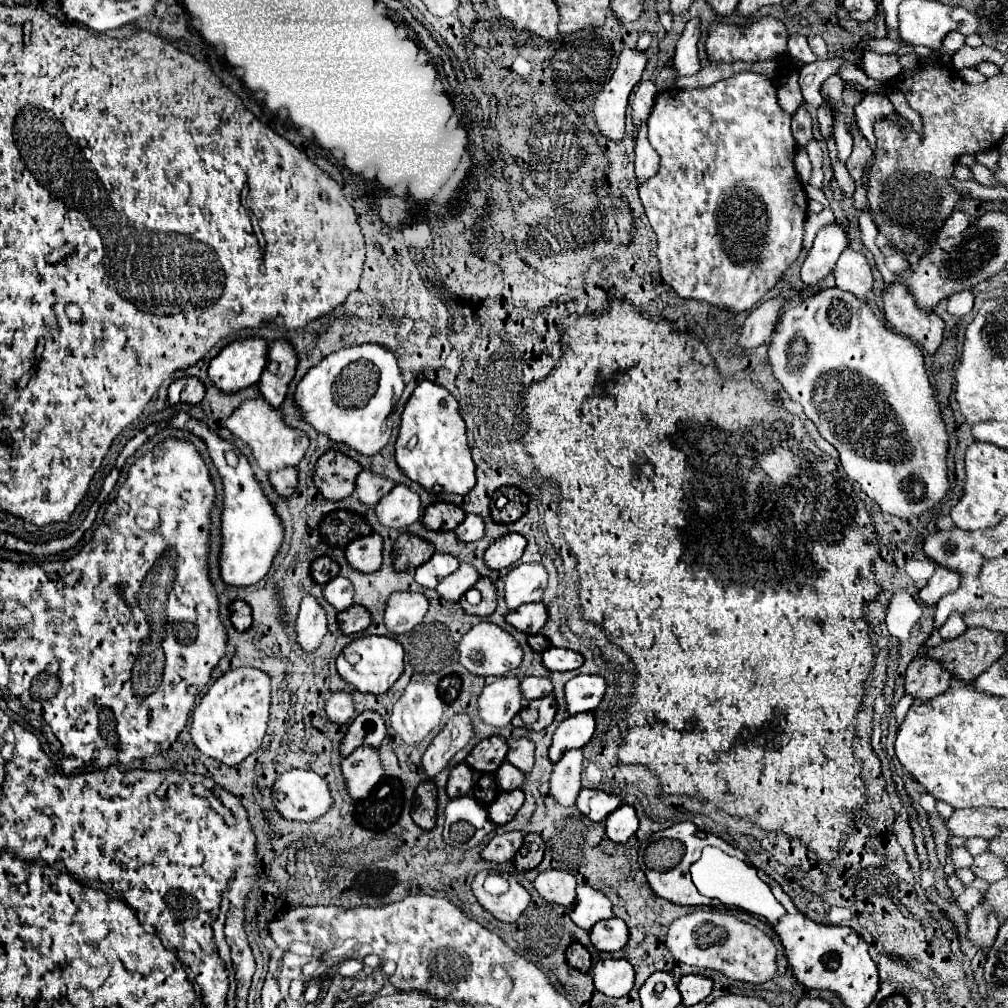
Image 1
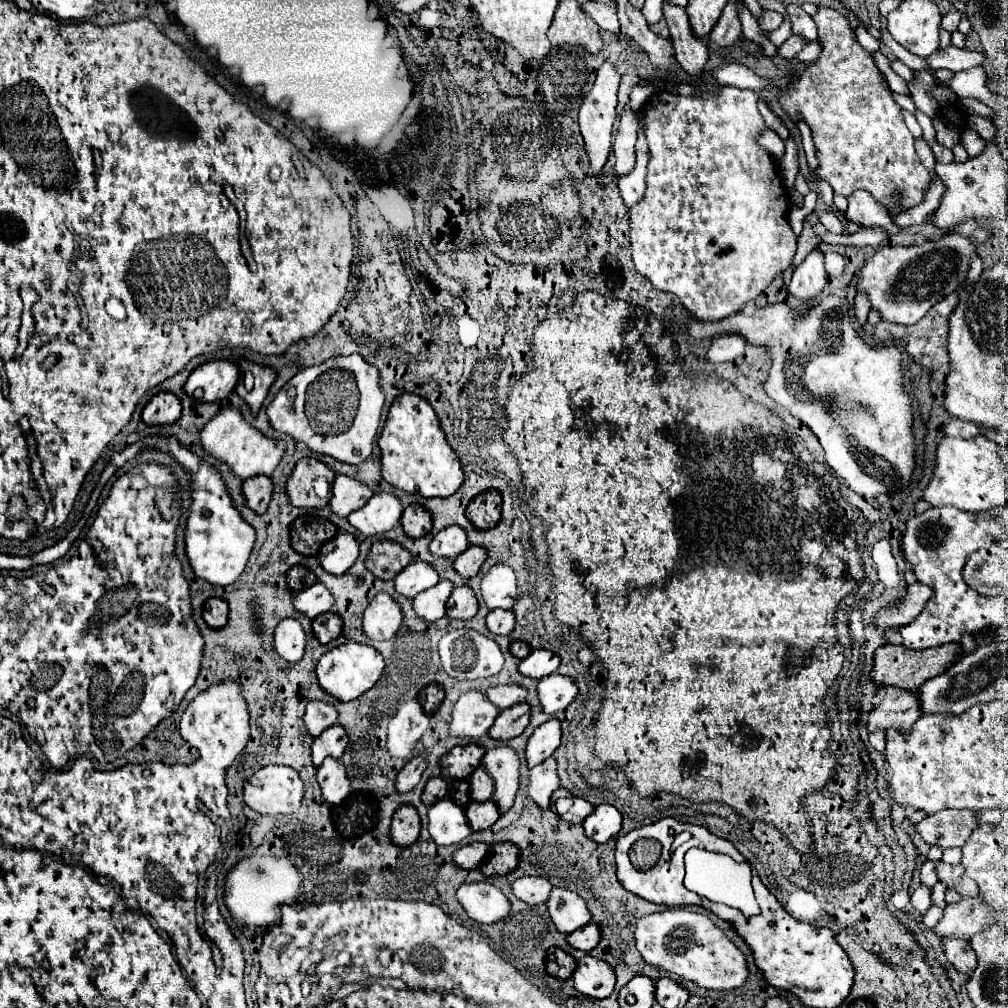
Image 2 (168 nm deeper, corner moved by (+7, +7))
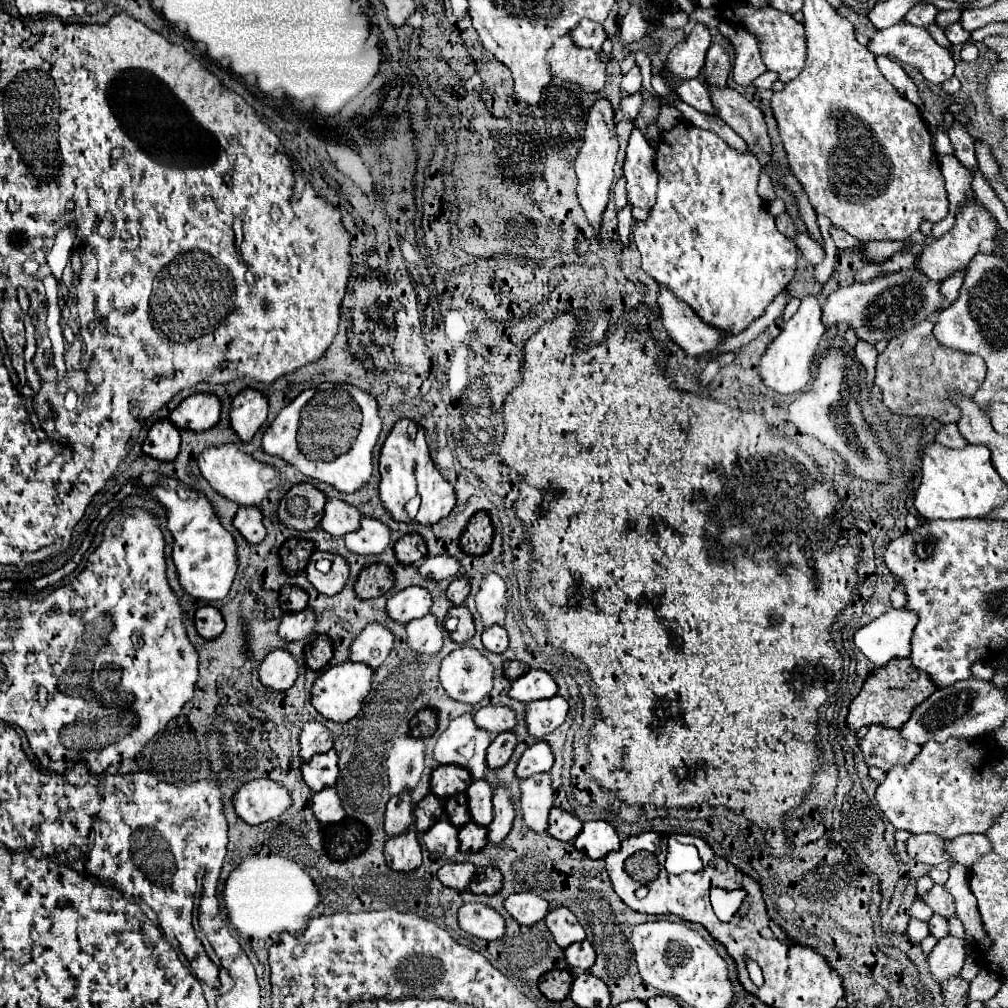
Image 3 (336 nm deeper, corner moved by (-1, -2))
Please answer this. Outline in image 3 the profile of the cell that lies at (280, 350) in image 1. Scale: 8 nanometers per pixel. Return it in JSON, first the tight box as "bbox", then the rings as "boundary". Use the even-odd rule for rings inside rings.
{"bbox":[231,388,269,442],"boundary":[[[245,388],[233,398],[231,406],[231,426],[243,442],[249,442],[261,424],[267,420],[269,400],[263,392]]]}

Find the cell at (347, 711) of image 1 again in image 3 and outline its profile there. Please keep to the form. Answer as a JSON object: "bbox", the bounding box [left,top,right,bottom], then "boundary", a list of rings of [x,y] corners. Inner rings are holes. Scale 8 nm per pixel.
{"bbox":[299,722,333,762],"boundary":[[[307,722],[303,724],[299,742],[301,742],[299,754],[305,762],[309,762],[313,754],[323,754],[333,748],[333,734],[321,722]]]}

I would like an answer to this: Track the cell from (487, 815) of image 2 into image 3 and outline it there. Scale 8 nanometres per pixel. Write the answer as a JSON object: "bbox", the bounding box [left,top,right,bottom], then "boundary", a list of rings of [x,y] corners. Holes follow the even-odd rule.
{"bbox":[459,824,489,852],"boundary":[[[465,824],[465,828],[459,830],[459,842],[463,852],[477,852],[481,850],[489,840],[487,840],[487,828],[481,828],[479,824]]]}

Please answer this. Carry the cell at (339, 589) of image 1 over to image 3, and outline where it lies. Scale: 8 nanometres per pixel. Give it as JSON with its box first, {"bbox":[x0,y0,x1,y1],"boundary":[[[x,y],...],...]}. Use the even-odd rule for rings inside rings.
{"bbox":[279,608,317,640],"boundary":[[[305,608],[301,612],[287,612],[281,620],[279,634],[285,640],[303,640],[313,634],[313,624],[317,624],[317,618],[313,616],[313,608]]]}

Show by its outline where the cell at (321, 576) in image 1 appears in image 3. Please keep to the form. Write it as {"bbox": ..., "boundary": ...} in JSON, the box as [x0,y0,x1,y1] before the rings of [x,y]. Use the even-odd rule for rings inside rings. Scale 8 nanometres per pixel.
{"bbox":[279,586,309,612],"boundary":[[[283,586],[279,602],[285,612],[299,612],[299,610],[307,608],[307,602],[309,602],[307,596],[309,594],[305,594],[305,590],[299,586]]]}

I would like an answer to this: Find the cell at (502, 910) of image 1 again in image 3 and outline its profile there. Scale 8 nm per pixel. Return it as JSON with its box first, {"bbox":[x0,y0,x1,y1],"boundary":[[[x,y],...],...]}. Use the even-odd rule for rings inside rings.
{"bbox":[459,904,505,940],"boundary":[[[463,904],[459,908],[459,926],[471,936],[497,940],[505,932],[505,918],[487,904]]]}

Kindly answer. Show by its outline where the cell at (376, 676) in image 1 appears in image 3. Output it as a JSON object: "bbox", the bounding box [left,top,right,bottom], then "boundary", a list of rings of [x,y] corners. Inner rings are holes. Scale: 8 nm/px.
{"bbox":[311,660,375,722],"boundary":[[[351,660],[343,662],[343,664],[335,664],[329,666],[313,684],[311,688],[311,704],[315,706],[317,712],[321,712],[327,720],[333,722],[347,722],[353,716],[357,716],[357,712],[363,706],[363,700],[367,698],[367,694],[371,692],[371,684],[373,684],[373,676],[375,670],[365,666],[365,664],[353,664]]]}

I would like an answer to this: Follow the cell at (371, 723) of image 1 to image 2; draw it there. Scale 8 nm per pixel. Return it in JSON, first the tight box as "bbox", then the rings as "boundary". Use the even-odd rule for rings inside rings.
{"bbox":[311,725,347,767],"boundary":[[[333,725],[329,727],[329,731],[321,733],[313,745],[311,745],[311,759],[313,759],[313,767],[319,767],[325,757],[335,757],[339,759],[347,749],[347,735],[345,729],[341,725]]]}

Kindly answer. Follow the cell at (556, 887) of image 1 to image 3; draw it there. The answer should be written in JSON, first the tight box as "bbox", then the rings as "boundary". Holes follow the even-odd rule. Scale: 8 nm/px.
{"bbox":[505,894,549,926],"boundary":[[[511,894],[505,900],[505,908],[519,924],[531,926],[547,916],[549,902],[537,894]]]}

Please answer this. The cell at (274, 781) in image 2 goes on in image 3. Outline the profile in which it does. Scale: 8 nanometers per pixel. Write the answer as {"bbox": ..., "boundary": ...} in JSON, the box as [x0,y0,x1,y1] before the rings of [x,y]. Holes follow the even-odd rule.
{"bbox":[233,778,293,824],"boundary":[[[259,778],[243,784],[233,796],[233,802],[237,814],[247,824],[263,824],[285,814],[285,810],[291,808],[293,798],[283,784],[269,778]]]}

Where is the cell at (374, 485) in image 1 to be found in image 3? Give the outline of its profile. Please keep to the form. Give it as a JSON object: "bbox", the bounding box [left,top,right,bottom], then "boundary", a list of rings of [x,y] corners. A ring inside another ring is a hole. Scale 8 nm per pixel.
{"bbox":[321,498,363,536],"boundary":[[[333,498],[333,500],[327,500],[327,504],[325,504],[321,528],[325,532],[329,532],[331,536],[345,536],[359,528],[361,516],[363,514],[355,506],[347,504],[339,498]]]}

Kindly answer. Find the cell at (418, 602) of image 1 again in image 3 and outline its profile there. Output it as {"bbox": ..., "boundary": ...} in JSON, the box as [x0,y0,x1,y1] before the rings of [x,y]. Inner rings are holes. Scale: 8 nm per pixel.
{"bbox":[349,624,395,668],"boundary":[[[369,624],[351,644],[349,660],[365,662],[373,668],[379,668],[389,656],[393,644],[395,644],[395,634],[389,628],[385,628],[383,624]]]}

